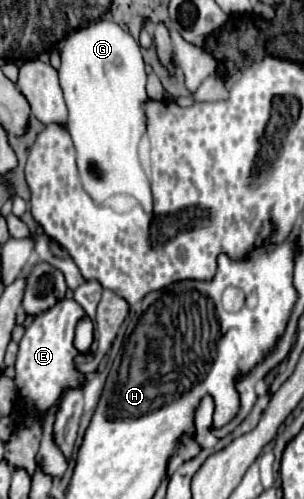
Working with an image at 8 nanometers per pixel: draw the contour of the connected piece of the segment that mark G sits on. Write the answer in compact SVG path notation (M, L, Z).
M92 22L65 40L59 82L69 108L67 128L77 150L77 166L87 194L97 204L103 204L109 196L127 194L149 208L149 178L137 158L137 142L145 128L143 104L147 100L147 76L139 44L113 22Z

